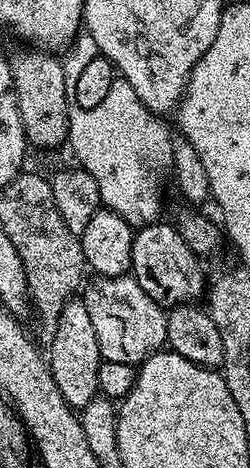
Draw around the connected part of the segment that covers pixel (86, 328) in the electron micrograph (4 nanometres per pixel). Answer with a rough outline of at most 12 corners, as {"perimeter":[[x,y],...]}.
{"perimeter":[[85,299],[62,307],[50,373],[75,410],[99,395],[103,358]]}

